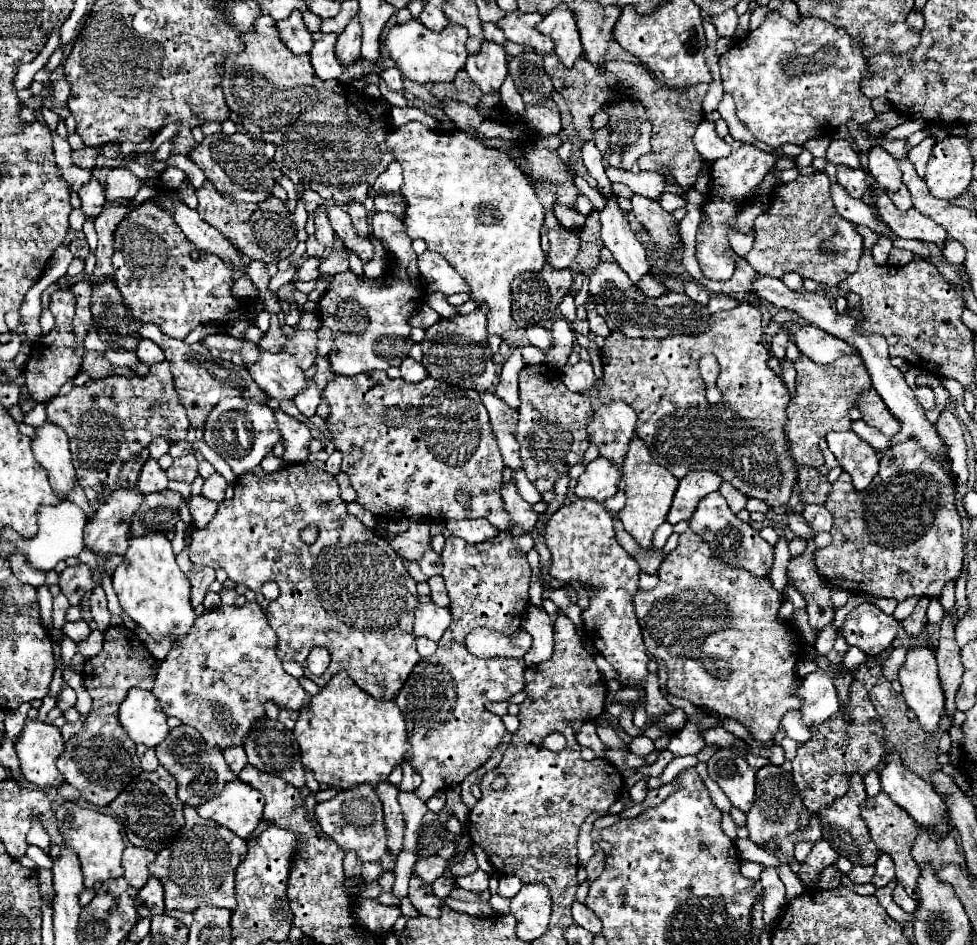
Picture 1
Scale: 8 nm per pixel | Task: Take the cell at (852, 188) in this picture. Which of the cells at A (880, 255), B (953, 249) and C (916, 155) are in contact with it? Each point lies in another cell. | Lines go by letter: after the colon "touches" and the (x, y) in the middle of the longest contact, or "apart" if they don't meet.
A: apart
B: apart
C: apart

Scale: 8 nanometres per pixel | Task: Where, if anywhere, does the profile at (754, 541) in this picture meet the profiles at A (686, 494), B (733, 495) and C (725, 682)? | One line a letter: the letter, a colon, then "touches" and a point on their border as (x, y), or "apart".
A: touches (699, 502)
B: touches (727, 502)
C: touches (720, 559)

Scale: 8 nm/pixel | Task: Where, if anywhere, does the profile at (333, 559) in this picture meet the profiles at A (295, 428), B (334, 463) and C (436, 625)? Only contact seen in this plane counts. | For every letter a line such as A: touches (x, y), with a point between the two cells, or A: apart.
A: touches (297, 462)
B: touches (326, 470)
C: touches (413, 621)

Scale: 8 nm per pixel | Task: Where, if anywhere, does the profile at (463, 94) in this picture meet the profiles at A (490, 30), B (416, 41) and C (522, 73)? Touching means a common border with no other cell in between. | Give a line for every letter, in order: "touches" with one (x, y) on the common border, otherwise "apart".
A: apart
B: touches (447, 82)
C: apart

